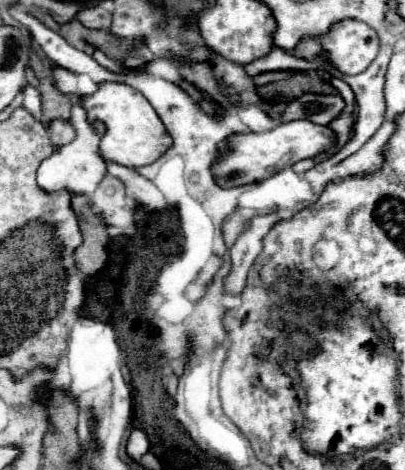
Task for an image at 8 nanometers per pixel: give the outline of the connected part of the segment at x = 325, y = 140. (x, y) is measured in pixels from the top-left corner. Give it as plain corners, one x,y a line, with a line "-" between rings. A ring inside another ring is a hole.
292,120
278,124
268,132
248,132
248,134
230,134
224,142
218,144
218,160
212,164
212,176
218,186
234,188
252,182
262,182
276,172
290,168
302,158
314,158
318,152
332,148
336,134
328,126
314,126
306,120

